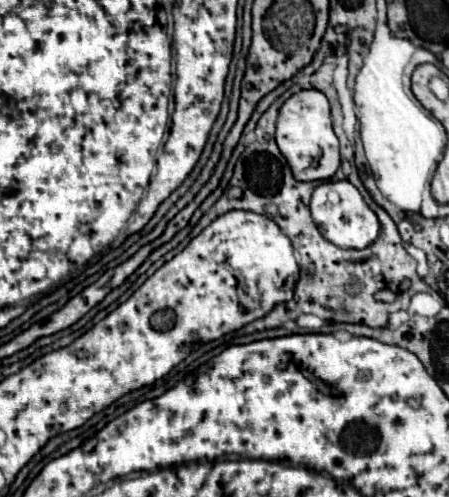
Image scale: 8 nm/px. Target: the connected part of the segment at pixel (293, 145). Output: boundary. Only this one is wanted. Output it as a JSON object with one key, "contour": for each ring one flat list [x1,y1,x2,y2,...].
{"contour":[[300,90,282,104,276,122,276,144,284,154,284,158,288,160,288,164,294,152,338,150,338,138,332,130,332,120,330,120,330,104,320,90]]}

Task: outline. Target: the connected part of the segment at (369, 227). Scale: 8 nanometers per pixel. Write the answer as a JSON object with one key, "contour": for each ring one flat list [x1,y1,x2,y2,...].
{"contour":[[332,182,332,184,320,184,312,196,310,202,312,210,312,220,322,232,326,240,340,248,366,248,372,244,378,236,380,224,376,214,368,208,360,192,350,184,350,182]]}

